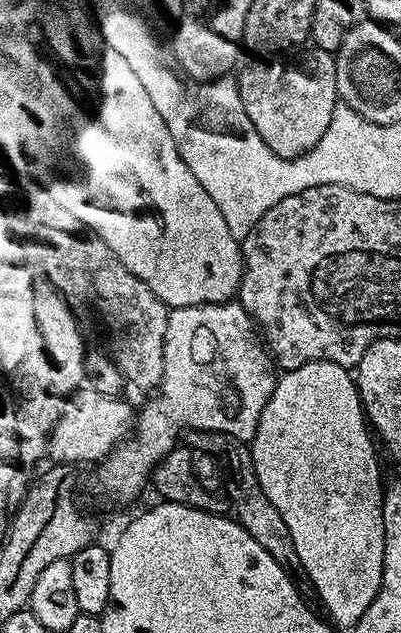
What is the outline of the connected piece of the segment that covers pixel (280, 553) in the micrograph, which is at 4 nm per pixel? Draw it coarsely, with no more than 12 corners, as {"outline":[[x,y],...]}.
{"outline":[[194,430],[188,445],[221,454],[235,521],[298,590],[309,577],[279,508],[267,500],[246,443]]}

